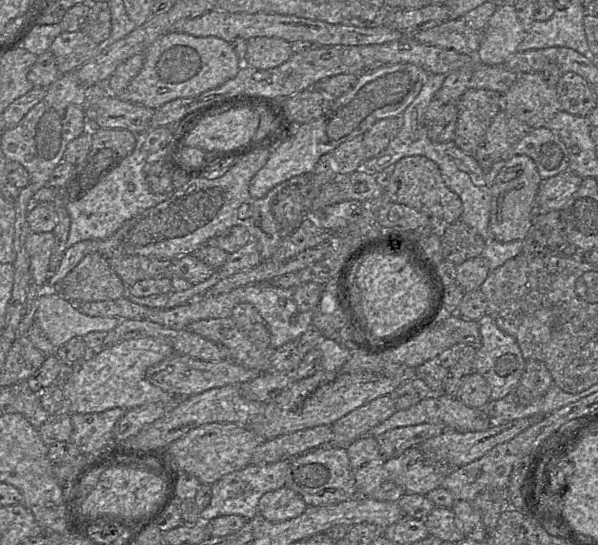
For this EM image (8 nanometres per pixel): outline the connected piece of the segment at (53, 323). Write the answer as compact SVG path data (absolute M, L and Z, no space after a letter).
M43 290L38 298L35 323L42 329L45 336L55 348L65 344L73 337L84 337L95 331L109 332L117 327L122 320L116 317L88 316L79 310L79 305L63 295Z

